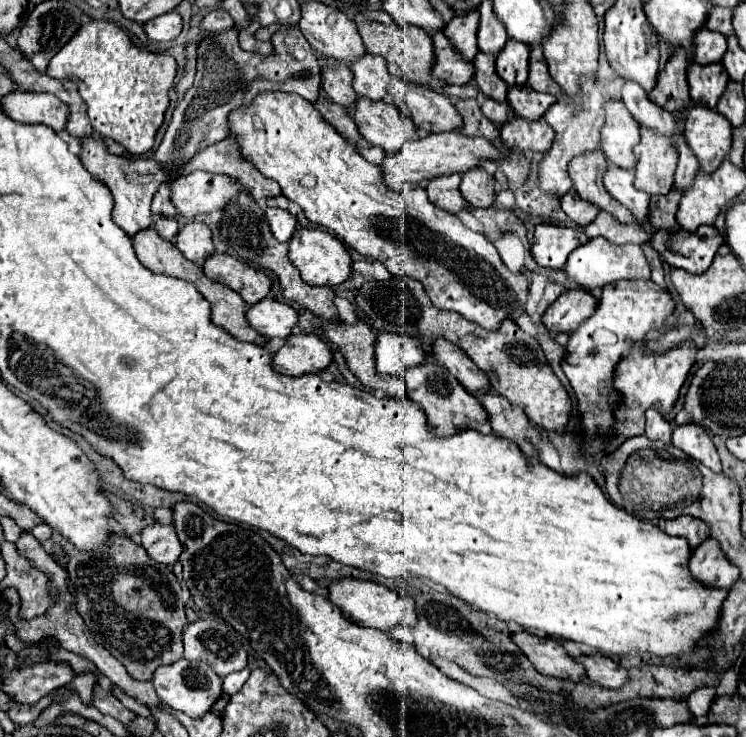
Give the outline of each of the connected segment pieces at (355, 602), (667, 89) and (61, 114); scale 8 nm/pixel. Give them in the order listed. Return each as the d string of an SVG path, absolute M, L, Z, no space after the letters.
M342 578L338 582L330 584L330 594L328 598L342 610L342 614L346 618L350 618L352 622L366 626L366 628L378 628L382 632L390 632L396 626L406 626L412 628L416 626L418 618L416 618L416 608L414 608L414 600L412 598L404 598L398 592L384 588L382 584L374 584L370 580L354 580L354 578Z
M676 48L664 66L664 74L658 76L656 86L650 90L648 94L650 100L668 112L686 110L690 104L686 68L688 68L686 50Z
M20 92L8 94L2 98L2 106L10 118L24 124L46 124L56 132L66 128L70 110L52 94L34 94L34 92Z

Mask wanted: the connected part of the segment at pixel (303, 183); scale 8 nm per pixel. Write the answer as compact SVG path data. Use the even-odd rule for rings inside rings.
M286 92L258 94L254 104L234 110L228 120L232 134L242 146L242 156L264 176L276 180L284 196L294 200L312 224L336 234L362 256L382 262L394 276L404 272L404 276L418 280L436 308L454 310L490 332L498 330L502 320L516 320L522 316L528 300L526 276L510 272L494 244L484 234L466 228L456 216L430 204L426 190L420 184L404 184L402 192L390 190L384 184L382 168L366 162L358 154L358 148L342 138L310 102Z

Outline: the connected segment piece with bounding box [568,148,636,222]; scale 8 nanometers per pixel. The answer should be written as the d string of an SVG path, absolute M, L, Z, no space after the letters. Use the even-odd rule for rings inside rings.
M600 148L576 156L568 166L570 180L576 188L576 192L580 194L580 198L586 198L586 202L594 202L598 208L610 212L620 222L636 222L634 216L630 214L630 210L626 210L626 206L616 202L606 192L606 188L602 184L606 170L608 170L608 160Z

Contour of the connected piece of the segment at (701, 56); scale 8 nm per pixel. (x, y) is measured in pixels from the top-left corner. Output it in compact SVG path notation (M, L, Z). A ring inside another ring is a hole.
M700 28L692 38L694 62L710 64L720 62L722 54L726 52L726 36L720 32L712 32L708 28Z

